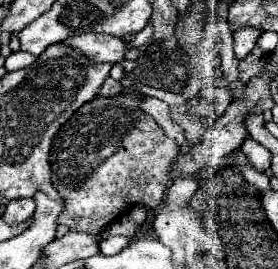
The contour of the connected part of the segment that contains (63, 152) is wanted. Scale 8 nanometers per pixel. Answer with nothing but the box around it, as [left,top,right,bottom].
[51,80,179,234]

